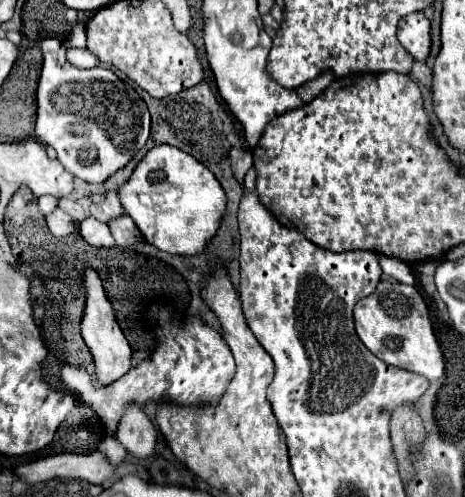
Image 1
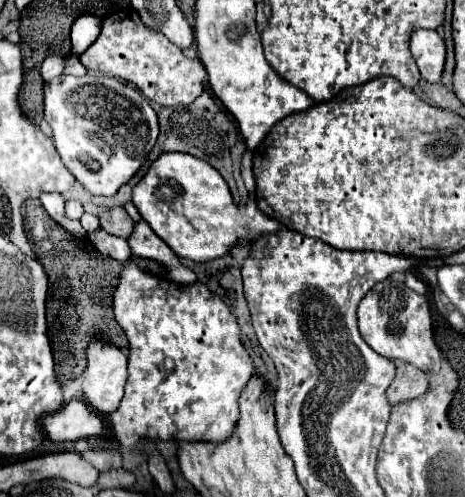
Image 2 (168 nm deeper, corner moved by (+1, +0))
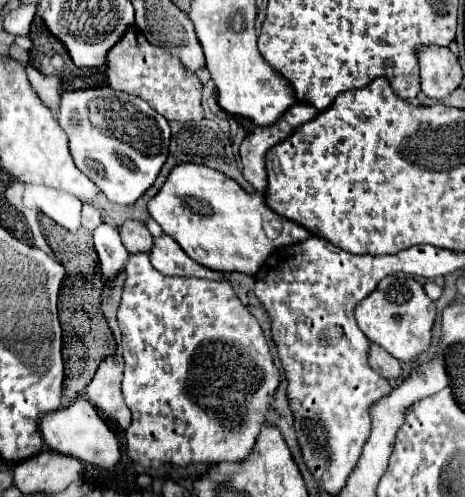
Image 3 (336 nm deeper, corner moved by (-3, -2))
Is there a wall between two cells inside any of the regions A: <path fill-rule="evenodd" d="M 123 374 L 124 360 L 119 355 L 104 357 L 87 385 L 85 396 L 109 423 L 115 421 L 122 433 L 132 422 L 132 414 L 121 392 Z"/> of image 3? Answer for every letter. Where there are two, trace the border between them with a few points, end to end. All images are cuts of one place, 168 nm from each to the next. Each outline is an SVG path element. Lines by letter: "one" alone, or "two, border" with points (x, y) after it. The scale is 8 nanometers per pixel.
A: one

